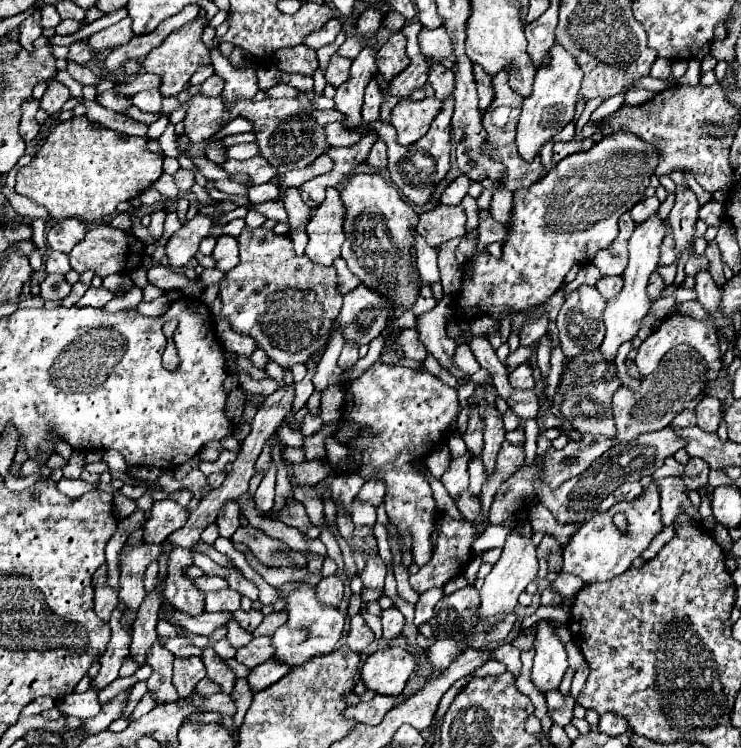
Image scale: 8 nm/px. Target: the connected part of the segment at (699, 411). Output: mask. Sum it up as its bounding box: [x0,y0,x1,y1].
[696,396,722,432]

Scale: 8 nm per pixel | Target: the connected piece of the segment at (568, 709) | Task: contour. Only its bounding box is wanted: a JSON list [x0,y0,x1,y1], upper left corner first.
[546,690,574,726]

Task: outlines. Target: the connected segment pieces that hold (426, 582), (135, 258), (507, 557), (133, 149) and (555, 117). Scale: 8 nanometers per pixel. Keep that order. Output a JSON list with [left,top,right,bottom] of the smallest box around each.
[[410,512,476,594],[68,224,146,278],[474,530,538,622],[16,116,162,222],[516,44,584,160]]

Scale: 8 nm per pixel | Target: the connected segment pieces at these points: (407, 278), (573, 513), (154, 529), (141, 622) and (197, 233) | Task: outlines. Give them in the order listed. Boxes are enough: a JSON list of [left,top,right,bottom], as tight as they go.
[[338,174,418,320],[538,426,686,524],[144,498,188,544],[130,592,162,664],[166,216,216,268]]

